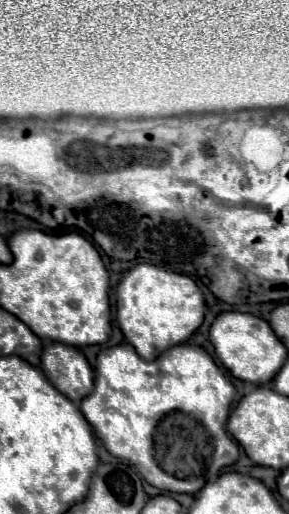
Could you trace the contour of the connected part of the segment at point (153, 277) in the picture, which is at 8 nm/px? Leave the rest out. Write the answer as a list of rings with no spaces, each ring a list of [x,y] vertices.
[[[139,263],[117,285],[117,323],[125,335],[125,341],[133,345],[135,351],[145,361],[153,361],[169,347],[185,343],[201,327],[203,319],[205,319],[205,301],[203,301],[201,289],[187,275],[175,273],[157,265],[149,265],[149,263]]]

